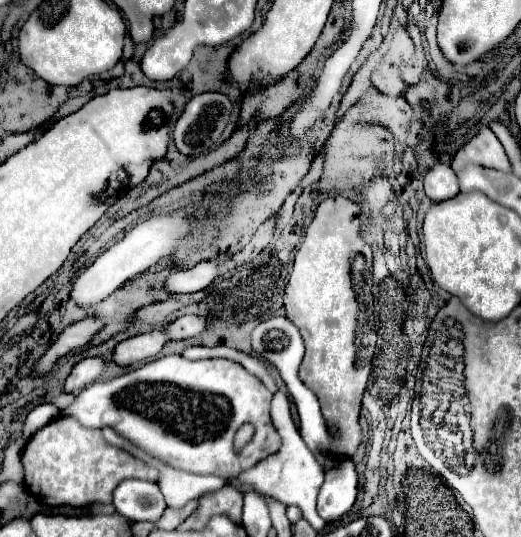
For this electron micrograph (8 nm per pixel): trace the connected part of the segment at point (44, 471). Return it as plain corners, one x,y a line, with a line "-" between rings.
58,417
58,419
50,421
48,425
44,425
28,441
28,445
22,453
22,463
24,463
24,471
26,471
24,481
30,489
30,493
46,505
74,505
74,507
80,507
80,505
90,505
90,503
96,503
96,501
98,503
110,503
114,487
124,479
134,477
134,479
158,481
158,471
154,467
148,467
146,463
132,457
124,449
116,449
116,447
108,445
98,429
84,427
74,417

